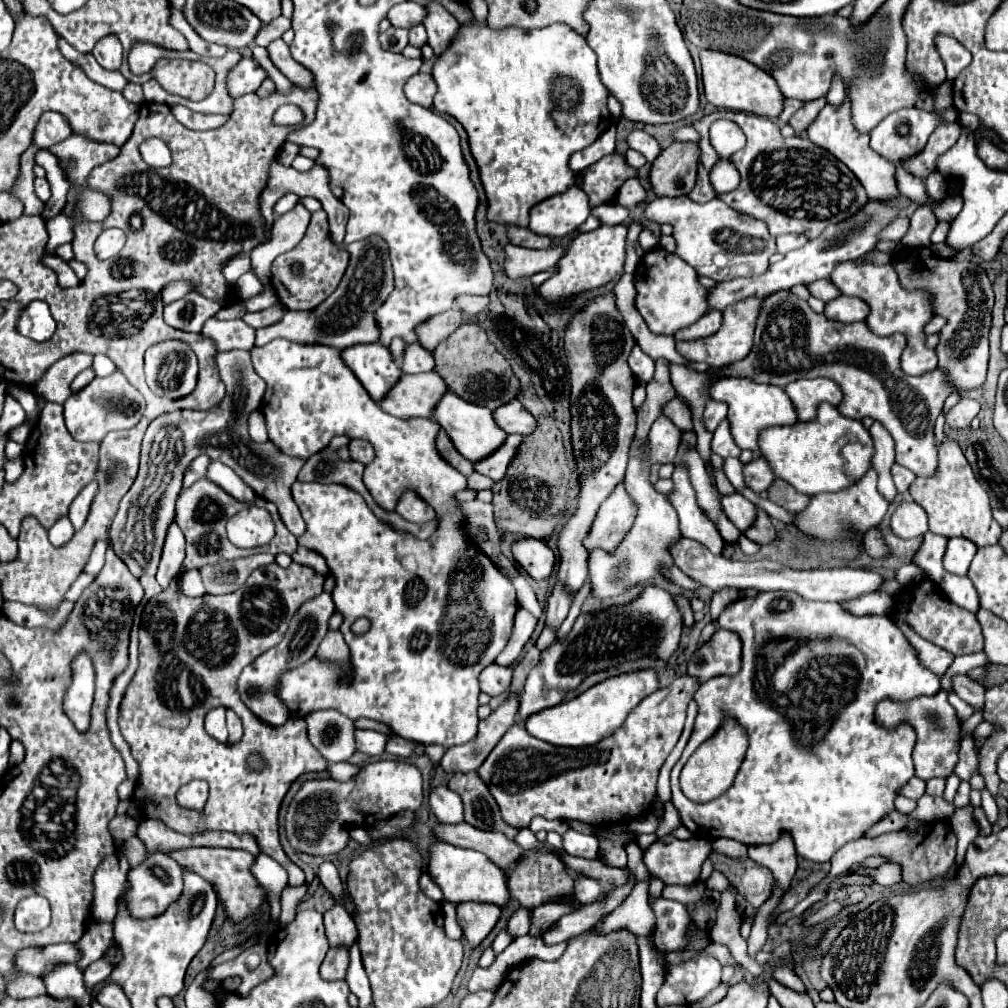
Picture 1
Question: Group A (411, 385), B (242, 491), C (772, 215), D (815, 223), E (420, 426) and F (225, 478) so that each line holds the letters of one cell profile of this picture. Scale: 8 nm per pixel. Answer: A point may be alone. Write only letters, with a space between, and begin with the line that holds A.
A
B F
C D
E

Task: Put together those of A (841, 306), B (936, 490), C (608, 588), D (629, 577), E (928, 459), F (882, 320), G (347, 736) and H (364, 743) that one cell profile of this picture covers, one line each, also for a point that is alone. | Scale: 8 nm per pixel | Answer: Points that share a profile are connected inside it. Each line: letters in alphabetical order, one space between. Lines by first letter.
A
B
C D
E
F
G
H

